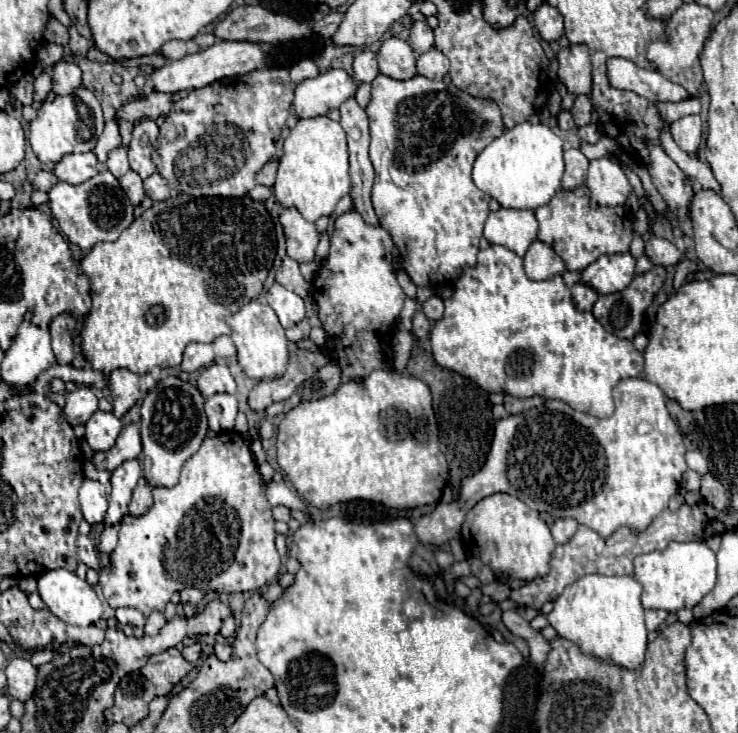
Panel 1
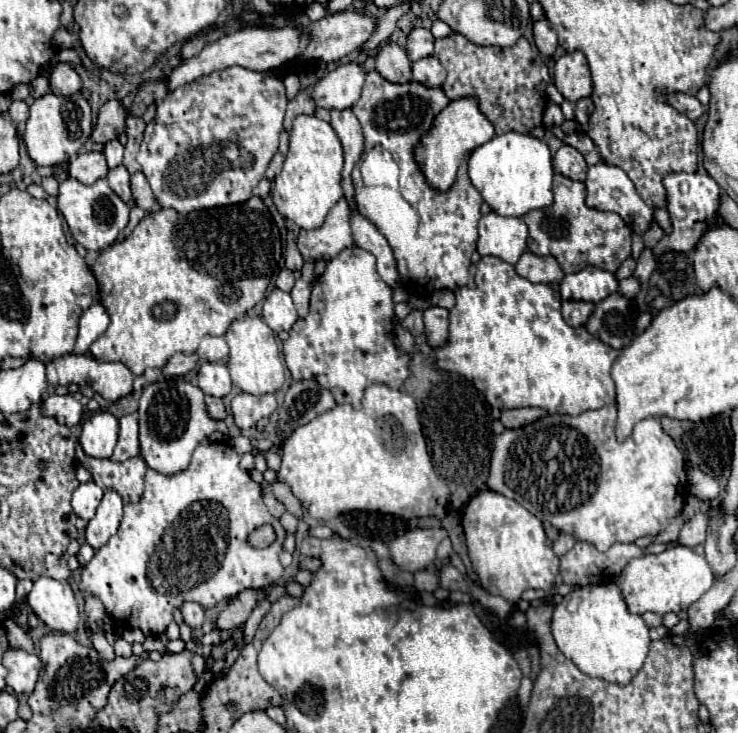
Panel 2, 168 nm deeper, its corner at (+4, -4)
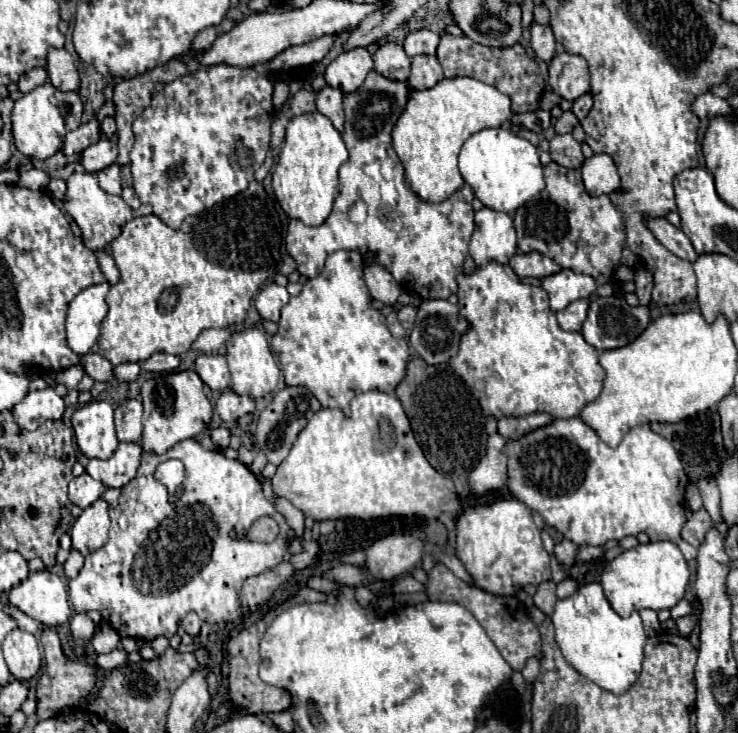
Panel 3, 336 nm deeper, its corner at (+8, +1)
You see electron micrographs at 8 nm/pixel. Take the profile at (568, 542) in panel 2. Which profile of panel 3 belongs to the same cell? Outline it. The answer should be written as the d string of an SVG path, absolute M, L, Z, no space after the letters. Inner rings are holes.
M562 539L560 543L556 543L554 553L556 553L558 561L562 561L564 565L572 565L576 549L578 549L578 545L574 545L570 539Z

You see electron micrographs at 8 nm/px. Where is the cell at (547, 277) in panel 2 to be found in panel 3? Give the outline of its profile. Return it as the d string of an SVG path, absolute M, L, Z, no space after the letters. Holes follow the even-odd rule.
M532 251L532 253L516 253L510 259L510 267L520 277L548 277L548 275L560 271L560 265L556 265L552 259L544 257L538 251Z

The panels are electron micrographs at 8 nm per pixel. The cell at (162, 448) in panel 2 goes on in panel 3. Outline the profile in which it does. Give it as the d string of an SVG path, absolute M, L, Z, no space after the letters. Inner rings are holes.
M174 371L154 375L142 385L142 403L144 403L144 419L142 419L142 449L148 453L162 455L172 449L176 443L196 437L202 433L212 421L212 405L202 391L202 379L196 371Z

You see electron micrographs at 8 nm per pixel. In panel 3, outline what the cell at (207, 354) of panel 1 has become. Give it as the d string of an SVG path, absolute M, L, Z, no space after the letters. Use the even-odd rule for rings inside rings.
M154 353L148 361L146 361L146 369L152 373L170 373L174 369L178 369L180 365L180 357L178 355L170 355L170 353Z

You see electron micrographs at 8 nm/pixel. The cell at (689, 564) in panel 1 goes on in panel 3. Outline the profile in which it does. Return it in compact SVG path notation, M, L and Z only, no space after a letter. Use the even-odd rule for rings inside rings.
M656 541L638 545L636 549L628 549L616 559L612 559L602 571L602 587L606 599L610 601L612 609L622 617L628 617L632 611L640 609L672 609L678 601L684 599L688 581L688 563L678 545L670 541Z

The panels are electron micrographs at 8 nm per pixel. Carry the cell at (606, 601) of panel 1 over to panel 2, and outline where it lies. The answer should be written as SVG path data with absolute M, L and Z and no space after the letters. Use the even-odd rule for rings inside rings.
M616 584L574 588L554 608L552 634L562 654L572 660L580 672L620 686L626 686L638 674L650 646L648 626L642 616L628 612Z

